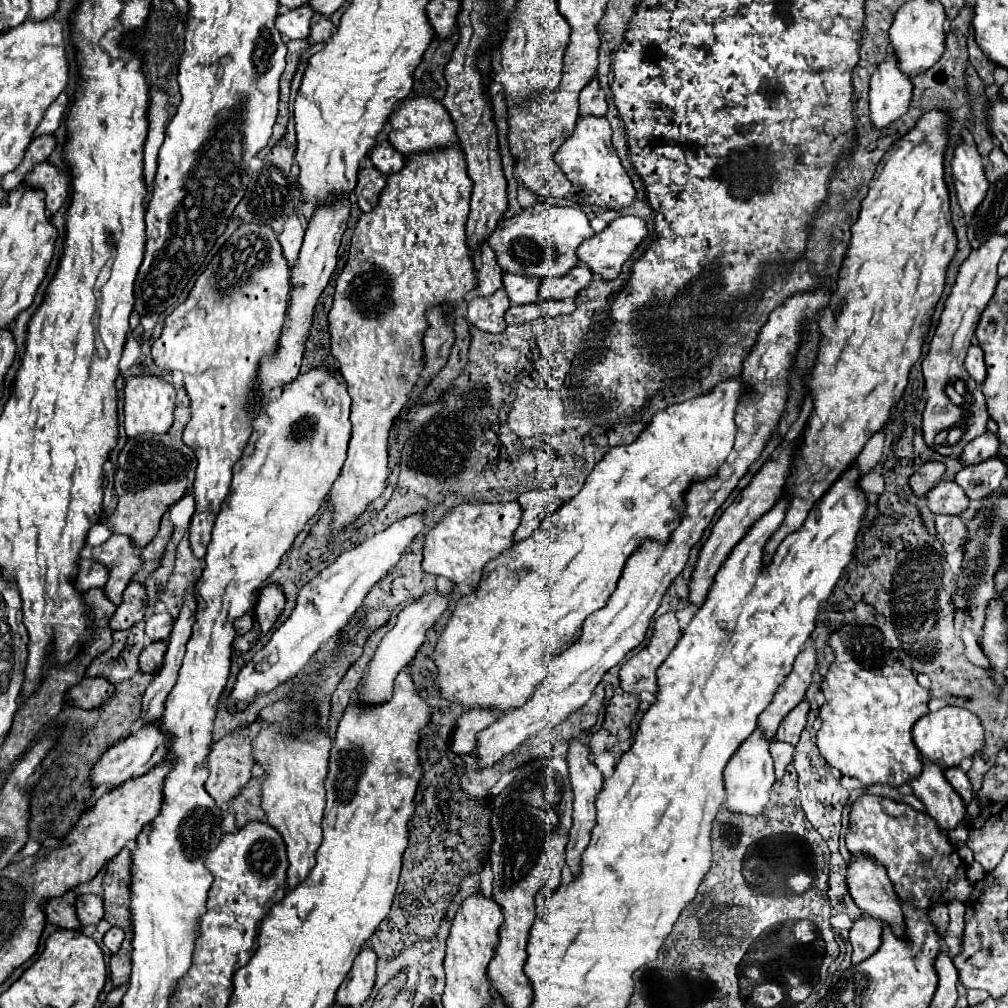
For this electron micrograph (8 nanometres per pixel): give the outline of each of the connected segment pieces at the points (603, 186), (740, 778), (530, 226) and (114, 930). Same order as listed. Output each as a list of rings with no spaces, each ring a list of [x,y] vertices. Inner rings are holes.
[[[579,117],[573,135],[559,147],[555,159],[565,177],[571,181],[575,195],[585,203],[599,205],[603,209],[623,209],[635,199],[633,183],[613,149],[611,125],[605,117]]]
[[[755,729],[755,733],[739,747],[737,755],[733,755],[733,761],[727,763],[725,773],[723,773],[723,781],[725,781],[725,793],[727,793],[727,801],[725,807],[731,813],[741,813],[741,815],[761,815],[763,807],[769,801],[769,791],[771,785],[775,783],[775,773],[773,773],[773,759],[769,755],[769,745],[773,741],[767,739],[765,735]]]
[[[537,203],[529,209],[523,209],[519,215],[511,219],[503,219],[493,231],[493,235],[487,239],[487,243],[495,251],[497,263],[505,271],[503,287],[509,295],[509,301],[513,305],[539,301],[539,285],[541,285],[539,279],[567,275],[579,263],[575,249],[579,247],[581,241],[593,235],[595,231],[591,229],[587,215],[581,209],[571,209],[571,207]]]
[[[111,927],[111,929],[105,933],[103,943],[105,943],[105,947],[107,947],[111,953],[117,953],[123,939],[125,939],[125,933],[123,933],[119,927]]]

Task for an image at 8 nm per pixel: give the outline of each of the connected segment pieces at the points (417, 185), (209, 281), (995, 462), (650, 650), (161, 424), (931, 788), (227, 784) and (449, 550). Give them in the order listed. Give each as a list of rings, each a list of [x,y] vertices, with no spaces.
[[[455,145],[455,147],[439,147],[433,151],[421,151],[415,155],[407,155],[405,157],[405,167],[397,173],[391,173],[387,177],[387,185],[379,195],[379,203],[373,211],[363,213],[357,221],[357,227],[353,231],[353,239],[351,239],[351,249],[349,249],[349,259],[345,263],[345,269],[341,271],[341,275],[337,277],[335,283],[335,295],[333,295],[333,307],[327,315],[329,319],[329,333],[331,333],[331,351],[333,357],[337,361],[337,369],[341,371],[343,379],[349,385],[349,395],[353,399],[351,405],[351,423],[353,423],[353,431],[351,431],[351,441],[349,441],[349,451],[347,451],[347,461],[339,473],[339,477],[335,479],[335,483],[331,485],[325,501],[329,503],[329,509],[333,511],[333,519],[331,519],[331,537],[335,533],[339,533],[341,529],[353,525],[359,515],[367,509],[369,503],[373,503],[377,497],[381,497],[385,485],[387,485],[387,437],[389,437],[389,429],[391,423],[395,419],[395,415],[399,415],[401,407],[407,403],[409,399],[409,391],[413,389],[421,367],[423,367],[423,333],[425,333],[425,311],[427,307],[431,307],[433,303],[453,303],[459,305],[461,301],[465,301],[465,295],[475,287],[475,269],[473,269],[473,259],[469,259],[469,249],[465,247],[465,219],[469,215],[469,197],[471,197],[471,179],[467,175],[467,167],[465,167],[465,153]]]
[[[241,225],[213,255],[187,301],[165,319],[165,329],[151,349],[157,367],[183,373],[191,399],[191,419],[183,439],[197,455],[193,485],[197,507],[189,525],[189,541],[199,559],[205,557],[215,517],[231,487],[231,469],[249,439],[253,419],[241,419],[241,407],[245,405],[245,391],[253,383],[257,359],[273,347],[273,339],[285,323],[289,271],[281,243],[269,225]]]
[[[991,457],[973,467],[963,467],[955,475],[955,481],[969,499],[983,499],[985,495],[1001,487],[1005,475],[1007,475],[1005,463],[997,457]]]
[[[665,613],[655,621],[653,637],[649,643],[633,655],[629,661],[621,665],[619,679],[621,689],[627,693],[641,693],[651,691],[657,693],[657,669],[667,659],[667,655],[673,651],[681,637],[679,621],[675,619],[675,613]]]
[[[135,375],[125,379],[123,389],[123,415],[125,415],[125,433],[127,437],[135,437],[141,433],[165,433],[173,423],[175,409],[175,387],[163,377],[155,375]]]
[[[923,763],[921,775],[911,779],[907,785],[913,789],[915,797],[921,799],[927,813],[937,821],[941,829],[951,831],[963,821],[967,807],[945,779],[941,767]]]
[[[257,719],[251,725],[235,729],[233,733],[229,733],[213,743],[211,753],[209,753],[209,777],[205,781],[205,791],[209,795],[213,795],[217,805],[223,805],[225,801],[233,799],[233,795],[237,795],[237,791],[251,779],[251,769],[255,765],[251,741],[257,735],[257,731],[261,731],[261,727],[263,727],[263,721]]]
[[[461,503],[451,507],[433,529],[425,535],[423,543],[423,571],[431,575],[443,575],[455,585],[467,583],[477,587],[481,569],[489,559],[495,559],[501,551],[513,547],[513,533],[521,521],[521,505],[509,503]]]

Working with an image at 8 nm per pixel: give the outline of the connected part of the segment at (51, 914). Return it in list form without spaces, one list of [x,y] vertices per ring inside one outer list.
[[[73,891],[65,893],[65,897],[57,897],[57,899],[49,899],[45,905],[45,915],[47,915],[47,921],[57,925],[59,929],[81,929],[81,923],[77,919],[77,913],[75,913],[75,895]]]

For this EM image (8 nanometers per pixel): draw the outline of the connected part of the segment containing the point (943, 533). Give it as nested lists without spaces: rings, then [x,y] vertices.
[[[935,515],[935,529],[939,535],[939,541],[945,551],[961,551],[961,543],[965,541],[965,523],[959,517],[947,517],[947,515]]]

